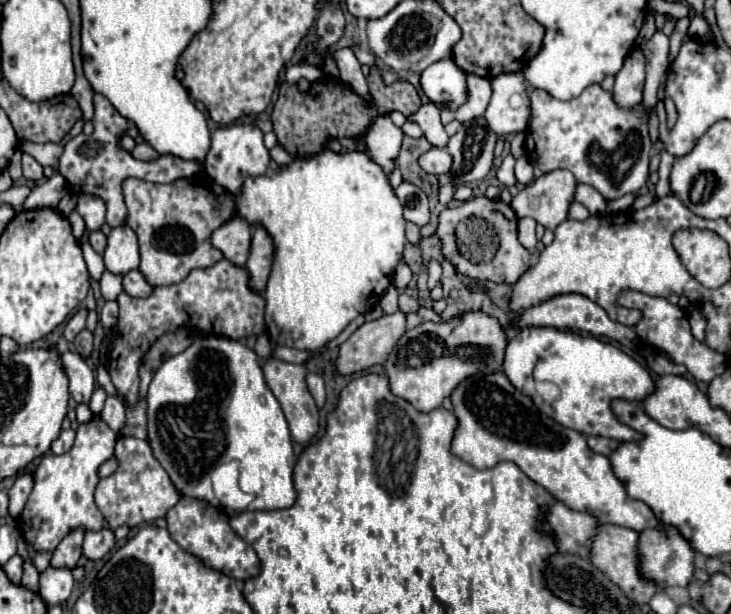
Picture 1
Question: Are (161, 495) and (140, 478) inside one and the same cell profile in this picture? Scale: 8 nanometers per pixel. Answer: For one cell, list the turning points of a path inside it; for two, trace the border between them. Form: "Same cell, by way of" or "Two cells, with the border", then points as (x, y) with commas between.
Same cell, by way of (152, 486)

